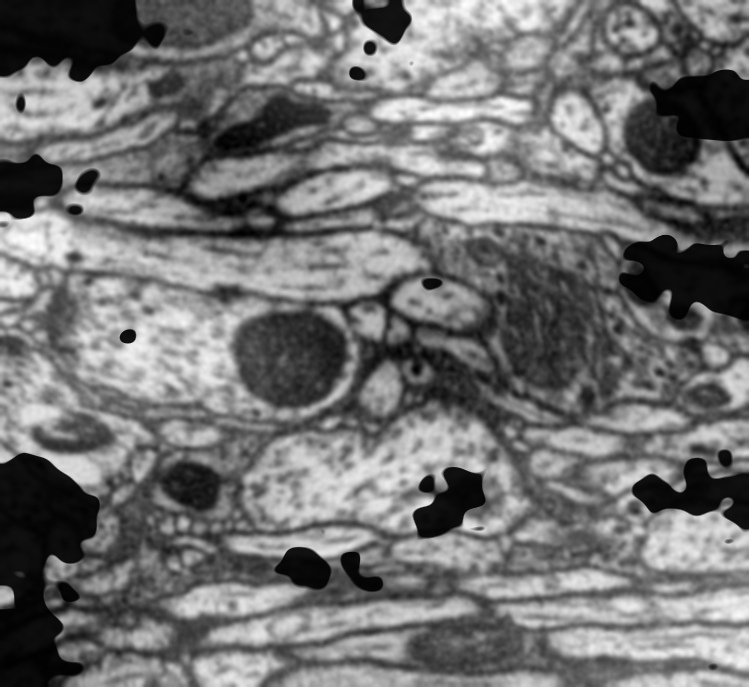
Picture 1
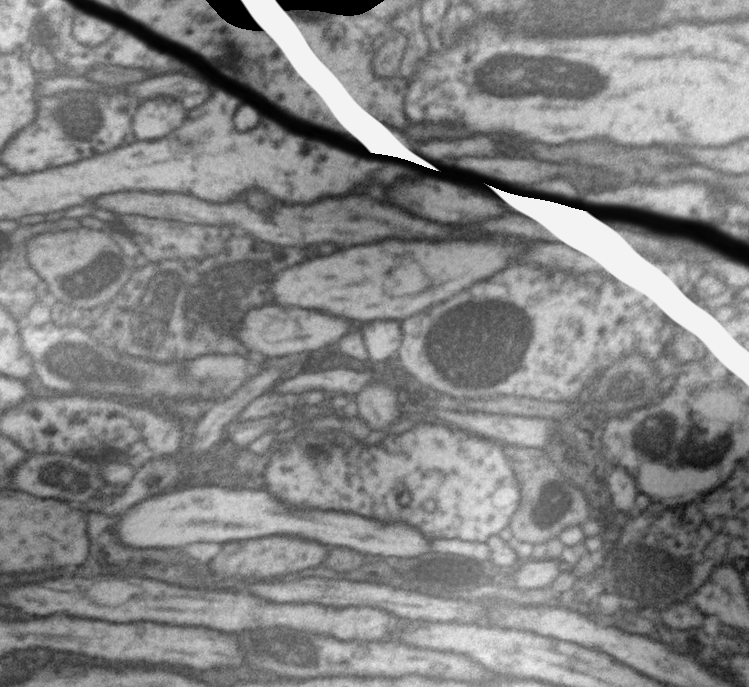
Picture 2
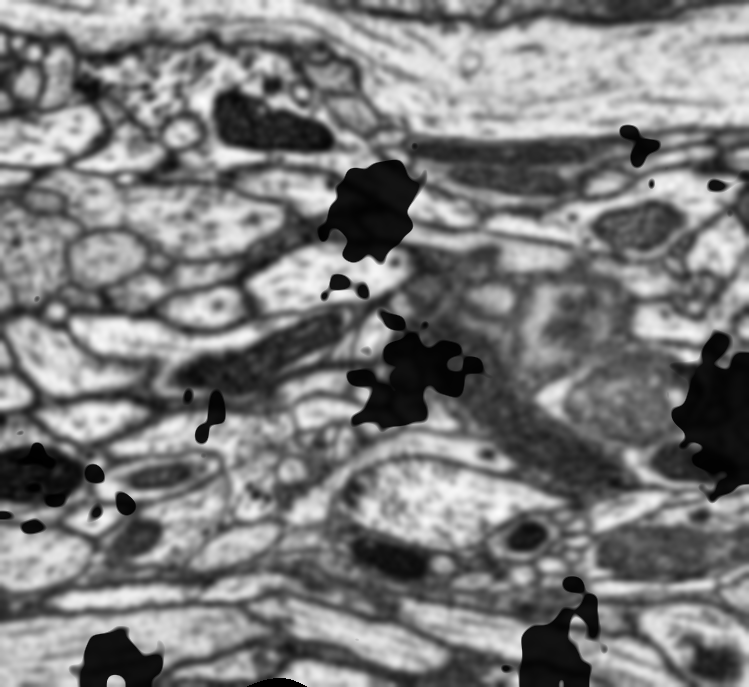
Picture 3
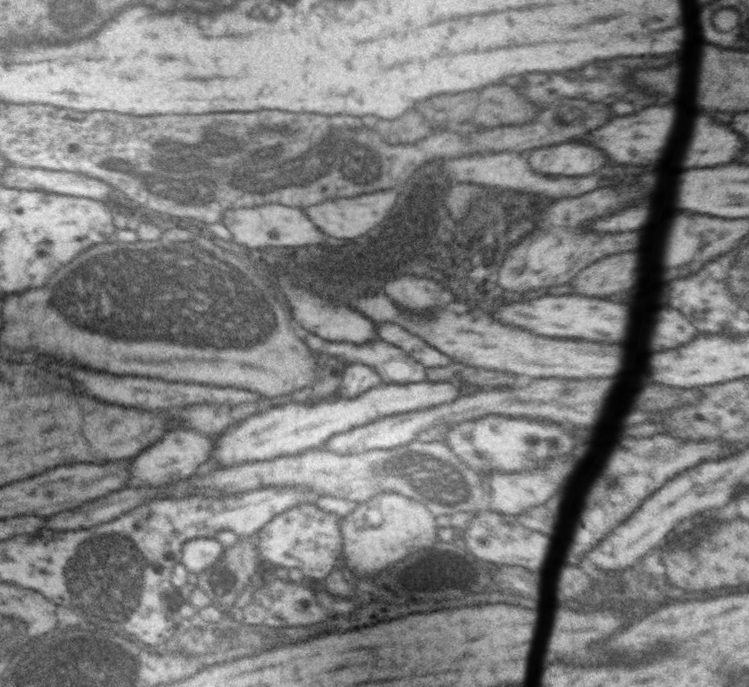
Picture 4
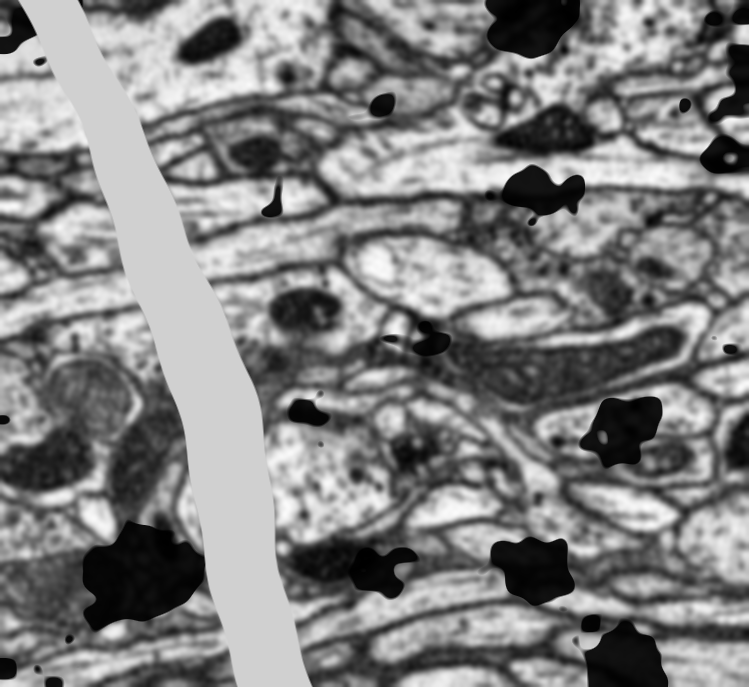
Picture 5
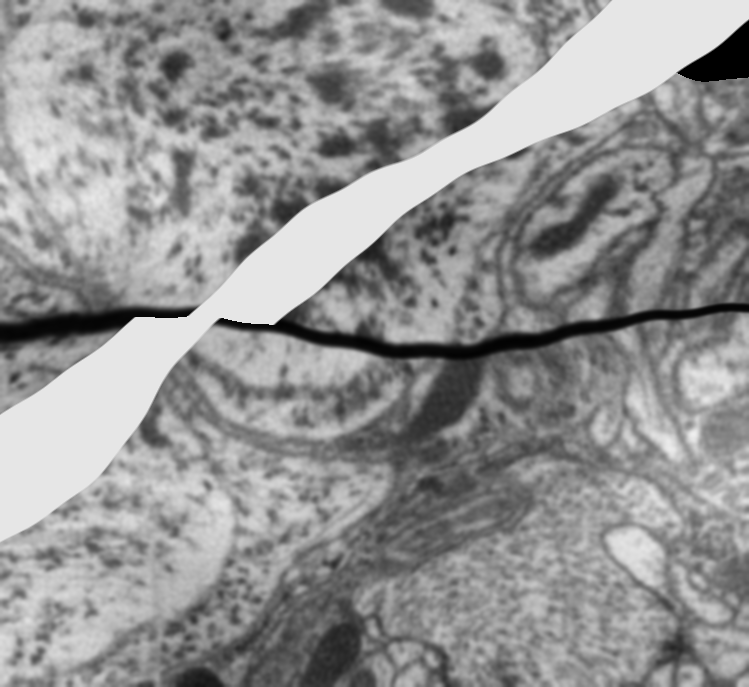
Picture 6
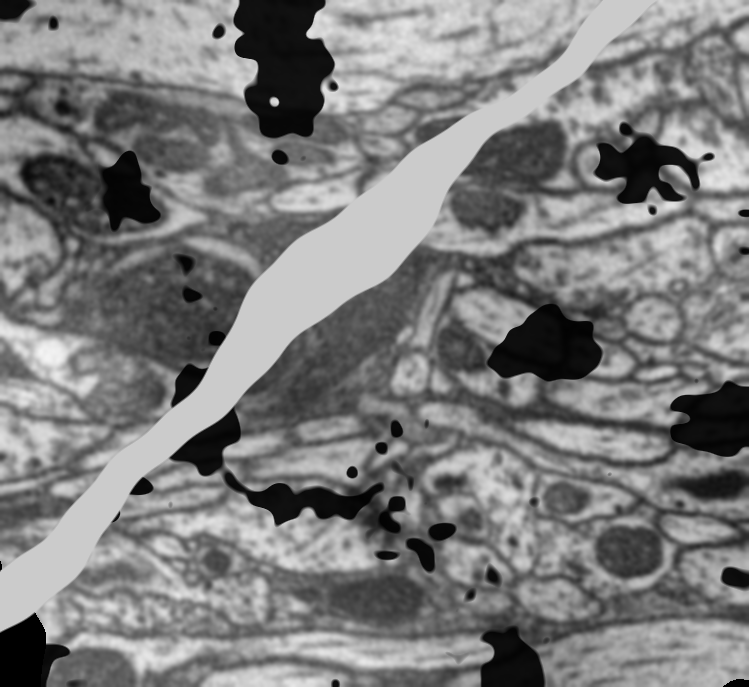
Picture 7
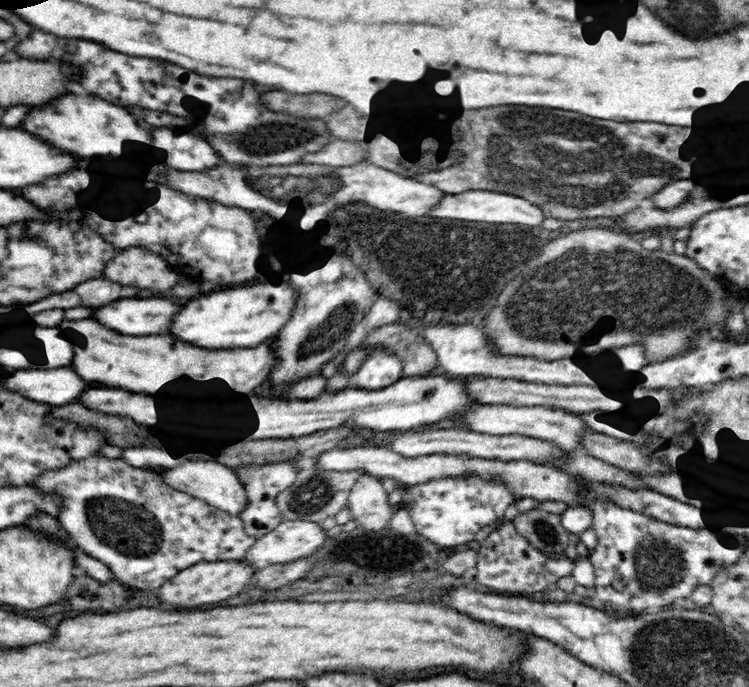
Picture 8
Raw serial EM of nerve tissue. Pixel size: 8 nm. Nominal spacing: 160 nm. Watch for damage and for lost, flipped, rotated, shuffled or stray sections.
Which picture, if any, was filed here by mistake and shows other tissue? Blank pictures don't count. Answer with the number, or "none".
6

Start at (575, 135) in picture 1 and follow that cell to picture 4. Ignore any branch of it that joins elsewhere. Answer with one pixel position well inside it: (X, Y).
(563, 160)

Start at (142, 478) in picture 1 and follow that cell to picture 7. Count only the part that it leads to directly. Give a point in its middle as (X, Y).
(167, 546)

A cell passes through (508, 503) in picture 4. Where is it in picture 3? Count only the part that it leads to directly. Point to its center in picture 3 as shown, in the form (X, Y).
(147, 480)

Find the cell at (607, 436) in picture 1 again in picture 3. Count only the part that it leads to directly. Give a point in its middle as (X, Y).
(315, 412)

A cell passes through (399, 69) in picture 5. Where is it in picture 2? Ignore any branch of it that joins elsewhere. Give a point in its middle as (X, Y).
(385, 64)

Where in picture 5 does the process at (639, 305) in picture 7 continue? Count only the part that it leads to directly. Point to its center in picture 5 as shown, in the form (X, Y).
(671, 257)

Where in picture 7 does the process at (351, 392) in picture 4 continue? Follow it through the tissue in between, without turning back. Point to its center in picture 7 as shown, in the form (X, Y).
(410, 374)

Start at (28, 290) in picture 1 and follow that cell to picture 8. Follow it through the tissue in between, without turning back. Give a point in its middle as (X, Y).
(738, 244)

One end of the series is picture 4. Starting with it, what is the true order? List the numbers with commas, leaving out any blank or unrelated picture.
4, 8, 7, 3, 5, 2, 1

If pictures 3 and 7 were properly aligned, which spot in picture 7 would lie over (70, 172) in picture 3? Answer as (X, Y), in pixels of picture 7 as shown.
(724, 208)

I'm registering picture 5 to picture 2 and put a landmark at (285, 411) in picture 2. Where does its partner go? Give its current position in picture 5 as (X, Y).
(462, 414)

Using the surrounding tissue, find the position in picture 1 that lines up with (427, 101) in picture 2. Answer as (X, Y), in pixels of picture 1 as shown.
(295, 84)

